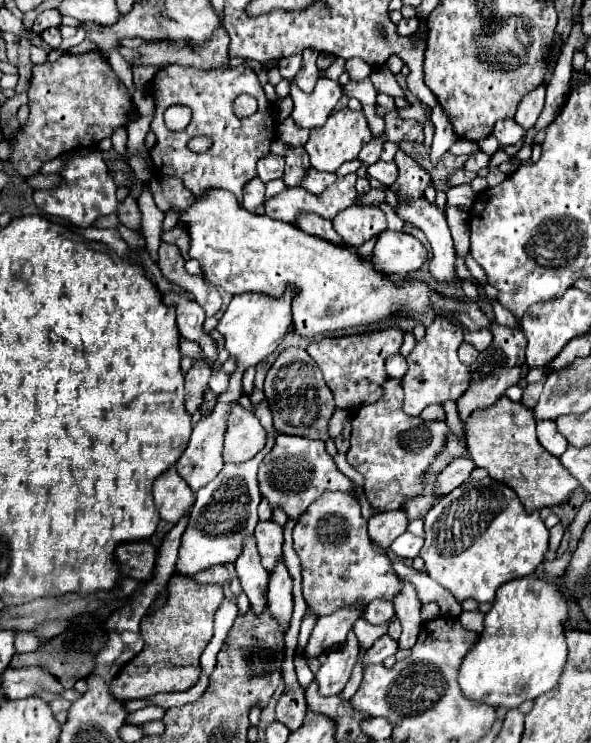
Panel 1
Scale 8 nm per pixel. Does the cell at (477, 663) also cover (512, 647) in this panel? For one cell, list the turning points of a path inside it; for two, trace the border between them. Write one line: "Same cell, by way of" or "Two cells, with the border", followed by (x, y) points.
Same cell, by way of (495, 664)

